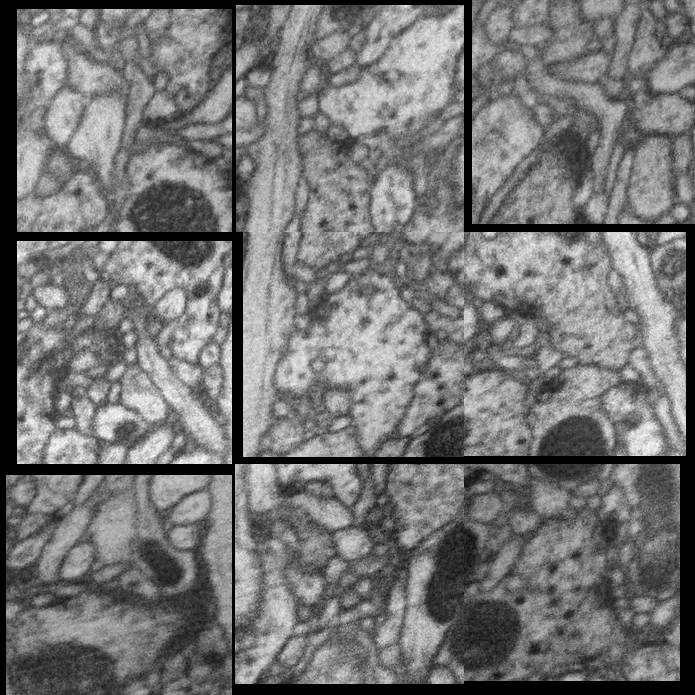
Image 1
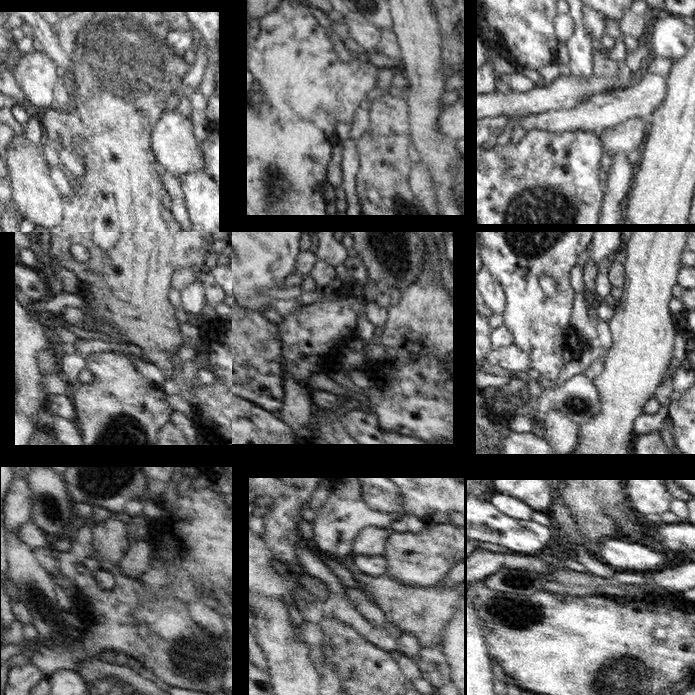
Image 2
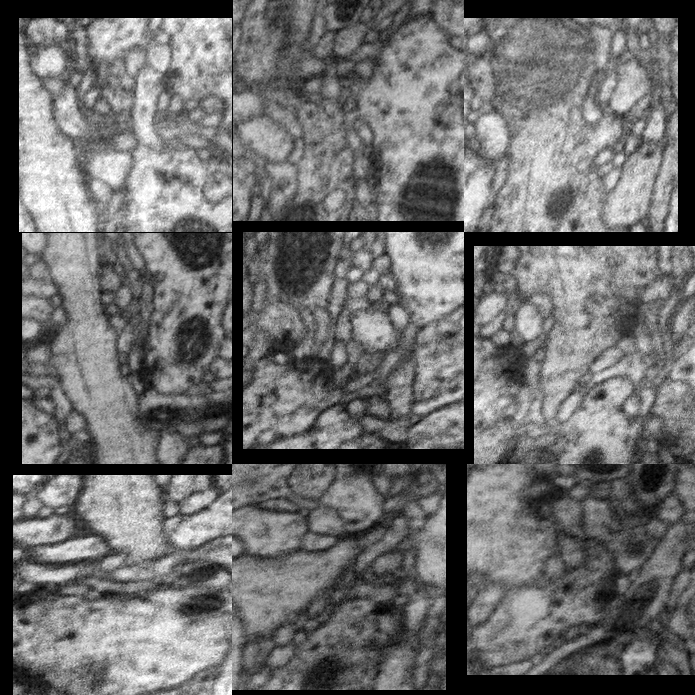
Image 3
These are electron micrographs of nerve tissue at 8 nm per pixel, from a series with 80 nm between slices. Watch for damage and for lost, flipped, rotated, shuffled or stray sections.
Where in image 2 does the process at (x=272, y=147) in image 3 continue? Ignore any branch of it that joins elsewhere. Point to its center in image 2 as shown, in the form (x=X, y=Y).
(x=454, y=122)

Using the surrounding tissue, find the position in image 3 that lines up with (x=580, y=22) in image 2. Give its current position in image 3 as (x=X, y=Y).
(x=146, y=47)

